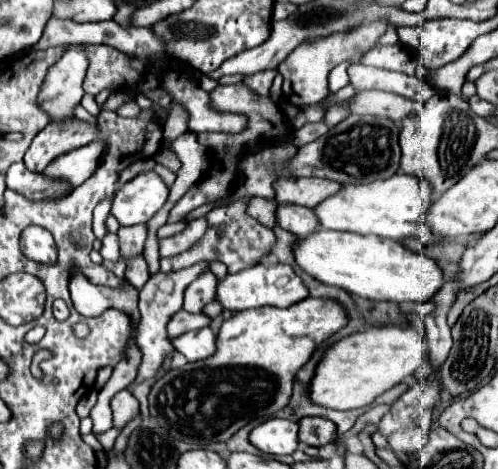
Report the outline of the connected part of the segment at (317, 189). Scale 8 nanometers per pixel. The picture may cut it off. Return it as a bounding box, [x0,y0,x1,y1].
[275,179,339,207]

